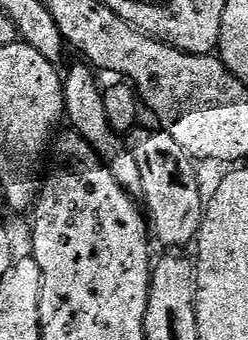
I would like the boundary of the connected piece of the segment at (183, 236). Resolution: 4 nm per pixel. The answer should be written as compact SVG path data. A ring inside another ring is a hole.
M139 126L130 133L129 147L133 158L137 160L137 167L141 170L142 201L145 212L149 217L153 236L164 244L167 250L183 250L192 243L199 234L199 227L203 221L205 207L205 192L199 189L199 176L195 173L196 165L192 157L188 156L177 142L164 130L150 132ZM151 215L151 216L150 216Z

